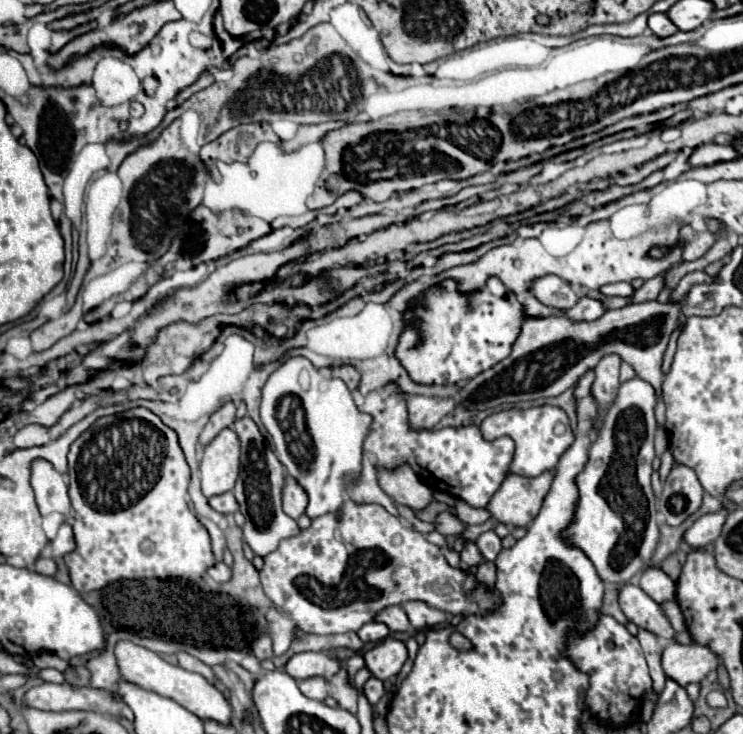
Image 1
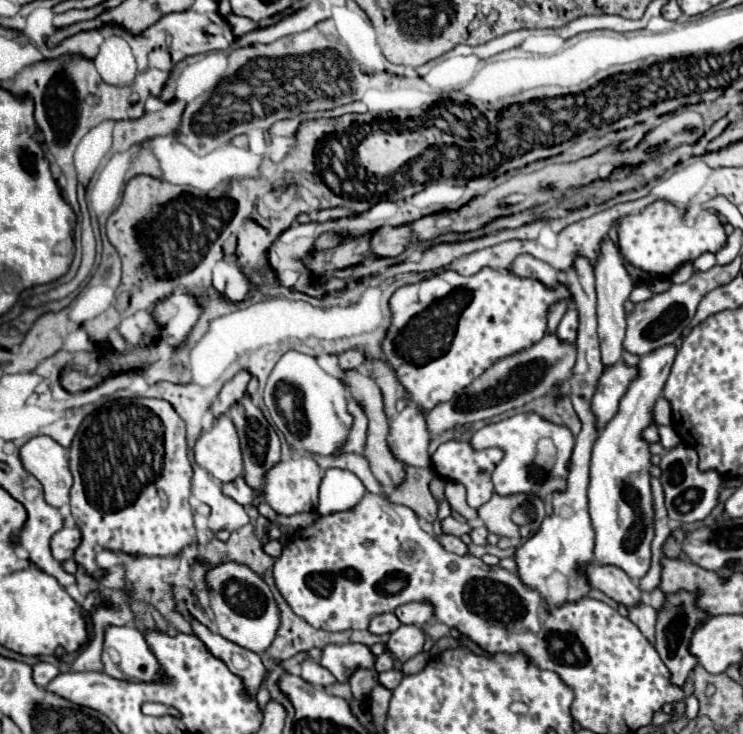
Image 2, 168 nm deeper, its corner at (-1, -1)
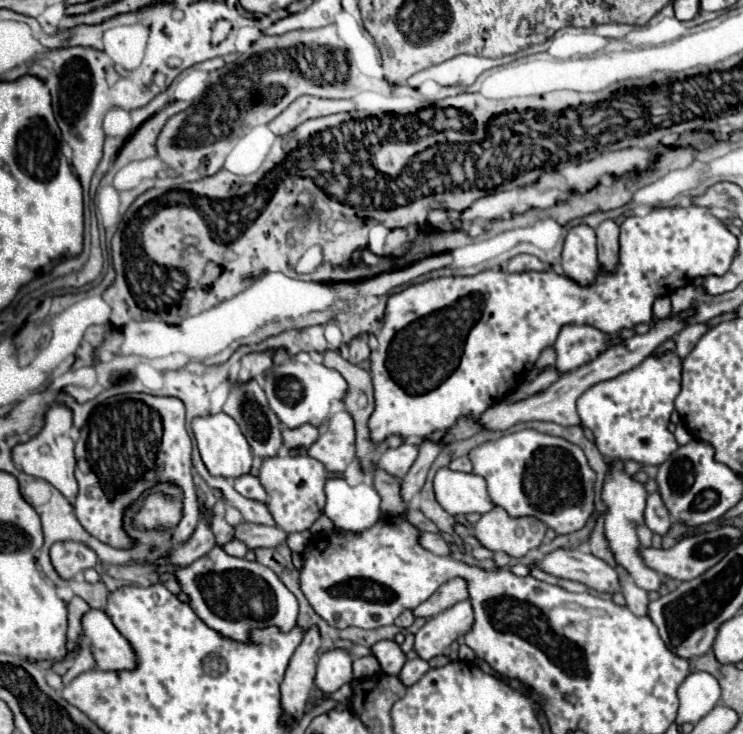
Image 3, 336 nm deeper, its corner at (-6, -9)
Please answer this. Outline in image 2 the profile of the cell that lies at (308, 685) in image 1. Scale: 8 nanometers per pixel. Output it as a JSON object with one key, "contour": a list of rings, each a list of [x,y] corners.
{"contour":[[[305,660],[301,664],[301,678],[313,686],[329,686],[335,682],[335,676],[313,660]]]}

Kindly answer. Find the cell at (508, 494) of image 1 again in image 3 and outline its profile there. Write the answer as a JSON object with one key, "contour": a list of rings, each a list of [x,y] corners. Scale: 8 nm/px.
{"contour":[[[500,506],[482,514],[482,518],[474,524],[474,536],[484,548],[504,552],[512,558],[522,558],[530,550],[536,550],[542,544],[546,530],[544,522],[532,516],[512,518]]]}

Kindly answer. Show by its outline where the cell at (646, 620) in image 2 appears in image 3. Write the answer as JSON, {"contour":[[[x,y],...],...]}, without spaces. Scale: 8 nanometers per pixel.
{"contour":[[[620,576],[620,588],[626,598],[626,606],[636,614],[636,616],[646,616],[648,614],[648,594],[646,590],[638,588],[628,576]]]}

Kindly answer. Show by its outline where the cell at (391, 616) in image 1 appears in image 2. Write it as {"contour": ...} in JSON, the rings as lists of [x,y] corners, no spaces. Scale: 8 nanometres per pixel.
{"contour":[[[411,602],[411,604],[401,604],[395,610],[395,616],[399,618],[401,624],[415,624],[421,626],[425,622],[431,620],[433,616],[433,608],[429,604],[419,604],[419,602]]]}

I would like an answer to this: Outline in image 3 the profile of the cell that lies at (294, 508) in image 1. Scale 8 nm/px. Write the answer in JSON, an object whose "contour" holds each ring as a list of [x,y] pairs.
{"contour":[[[282,452],[278,456],[262,460],[258,478],[268,492],[266,504],[276,520],[276,526],[280,526],[286,532],[310,530],[310,526],[322,514],[326,504],[326,496],[324,496],[326,476],[328,476],[326,468],[318,460],[312,460],[308,454],[290,456]]]}

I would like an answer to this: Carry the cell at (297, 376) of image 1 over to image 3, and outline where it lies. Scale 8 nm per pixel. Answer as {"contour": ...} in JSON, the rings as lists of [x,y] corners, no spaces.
{"contour":[[[298,352],[284,364],[274,364],[268,372],[264,372],[260,384],[268,396],[270,408],[288,428],[298,428],[306,422],[312,426],[322,426],[328,420],[330,404],[334,400],[342,400],[346,394],[346,380],[340,372],[312,362],[308,352]]]}

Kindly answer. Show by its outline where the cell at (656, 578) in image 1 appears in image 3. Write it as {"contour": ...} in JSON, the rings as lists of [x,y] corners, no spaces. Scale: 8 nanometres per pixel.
{"contour":[[[658,492],[650,494],[648,500],[646,500],[644,524],[646,524],[652,532],[656,532],[656,534],[660,534],[660,536],[664,536],[664,534],[670,530],[670,526],[672,526],[670,516],[668,516],[668,510],[664,508],[664,502],[662,502],[662,498],[660,498]]]}

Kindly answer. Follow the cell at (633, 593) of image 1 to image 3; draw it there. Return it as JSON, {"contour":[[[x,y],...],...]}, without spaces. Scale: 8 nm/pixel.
{"contour":[[[556,548],[538,560],[538,568],[564,580],[576,580],[598,592],[620,590],[618,572],[584,550]]]}

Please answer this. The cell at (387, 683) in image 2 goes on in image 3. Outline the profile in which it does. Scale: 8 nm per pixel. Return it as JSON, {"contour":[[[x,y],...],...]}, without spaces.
{"contour":[[[414,658],[414,660],[410,660],[410,662],[404,664],[404,668],[402,668],[402,672],[400,672],[398,676],[400,676],[400,680],[402,680],[406,686],[412,686],[414,682],[418,682],[418,680],[422,678],[422,674],[428,672],[428,668],[430,668],[430,666],[428,666],[426,660]]]}

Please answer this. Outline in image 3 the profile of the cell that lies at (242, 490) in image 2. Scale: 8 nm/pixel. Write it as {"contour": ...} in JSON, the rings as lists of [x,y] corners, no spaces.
{"contour":[[[252,474],[236,478],[236,480],[234,480],[234,488],[236,488],[242,496],[246,496],[246,498],[254,498],[254,500],[260,500],[260,502],[266,500],[266,490],[264,490],[264,486],[262,486],[260,480],[258,480],[256,476],[252,476]]]}

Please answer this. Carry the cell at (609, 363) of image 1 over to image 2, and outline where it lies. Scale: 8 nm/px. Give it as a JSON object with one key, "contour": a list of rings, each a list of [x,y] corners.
{"contour":[[[605,240],[601,244],[601,254],[599,262],[595,266],[595,290],[597,290],[597,332],[599,332],[599,342],[601,342],[601,360],[605,368],[617,364],[621,360],[623,352],[623,336],[625,336],[625,308],[623,302],[629,298],[633,290],[633,280],[625,272],[617,248],[611,244],[611,240]]]}

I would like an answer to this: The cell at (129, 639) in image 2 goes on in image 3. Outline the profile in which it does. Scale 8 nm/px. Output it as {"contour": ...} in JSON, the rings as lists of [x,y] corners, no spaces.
{"contour":[[[88,610],[82,616],[82,632],[90,638],[92,656],[100,670],[132,670],[136,666],[134,650],[114,628],[104,610]]]}

